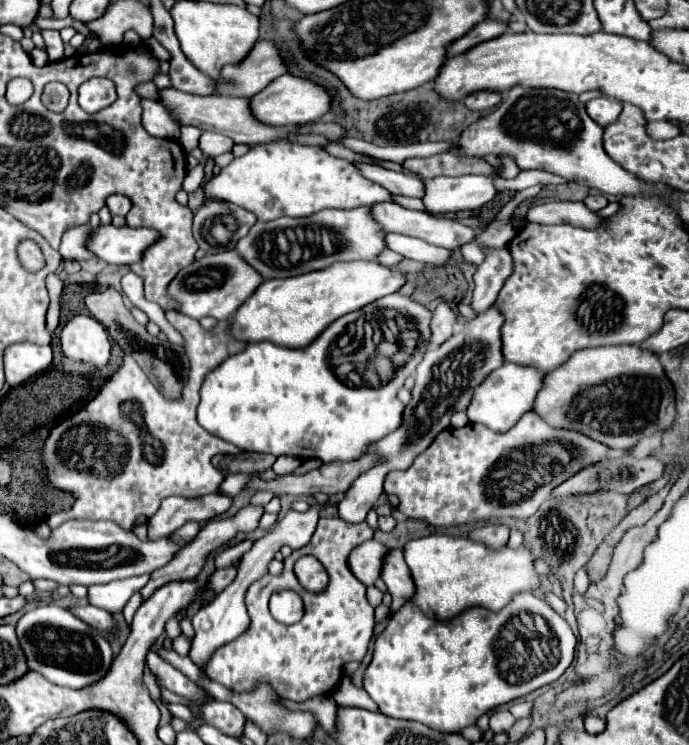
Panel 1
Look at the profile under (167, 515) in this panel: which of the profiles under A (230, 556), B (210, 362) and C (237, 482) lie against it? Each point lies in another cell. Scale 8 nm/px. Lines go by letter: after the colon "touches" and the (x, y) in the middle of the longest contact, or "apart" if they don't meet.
A: apart
B: touches (179, 496)
C: touches (223, 494)

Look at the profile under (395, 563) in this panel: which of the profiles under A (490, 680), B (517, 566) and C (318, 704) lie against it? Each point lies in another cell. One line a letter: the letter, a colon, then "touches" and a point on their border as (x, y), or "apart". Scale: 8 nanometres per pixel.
A: touches (399, 607)
B: touches (410, 575)
C: apart

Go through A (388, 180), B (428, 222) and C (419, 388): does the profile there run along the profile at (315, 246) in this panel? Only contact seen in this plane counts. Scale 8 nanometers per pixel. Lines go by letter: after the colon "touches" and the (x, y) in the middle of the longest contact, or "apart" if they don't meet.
A: apart
B: touches (375, 221)
C: apart

